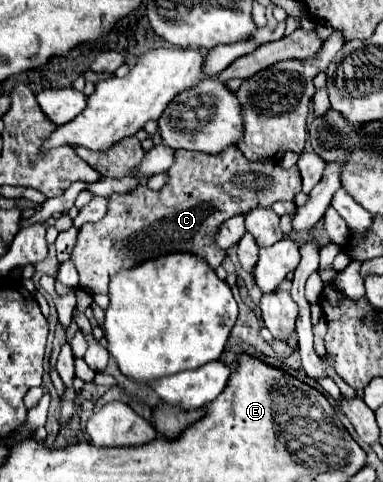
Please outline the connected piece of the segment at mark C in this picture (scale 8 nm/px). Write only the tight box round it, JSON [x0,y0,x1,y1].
[70,146,300,294]

